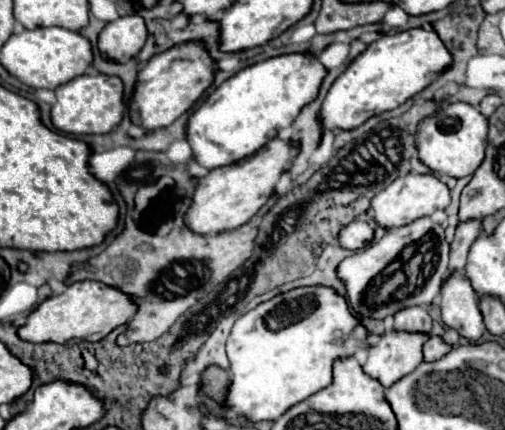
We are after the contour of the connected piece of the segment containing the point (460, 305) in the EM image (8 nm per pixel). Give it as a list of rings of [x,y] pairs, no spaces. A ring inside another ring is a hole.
[[[450,274],[440,290],[442,320],[448,328],[456,328],[460,336],[476,342],[484,332],[482,314],[478,310],[476,292],[464,274]]]

